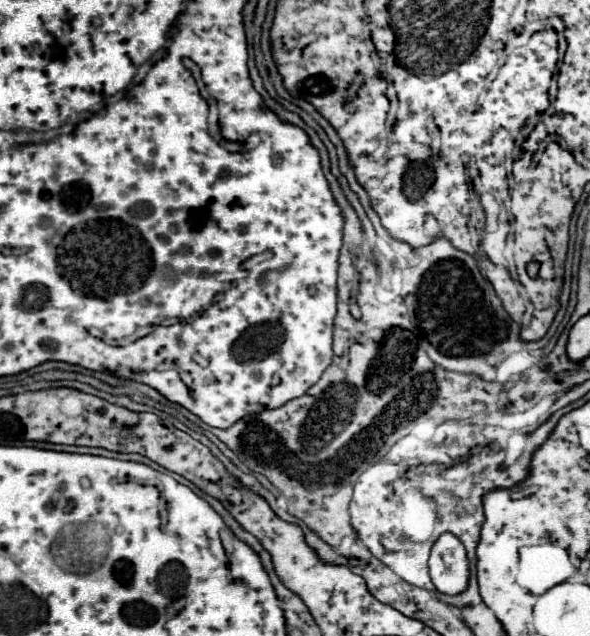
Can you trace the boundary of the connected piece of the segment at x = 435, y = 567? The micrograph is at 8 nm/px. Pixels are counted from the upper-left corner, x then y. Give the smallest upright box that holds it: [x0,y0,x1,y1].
[429,533,469,595]

